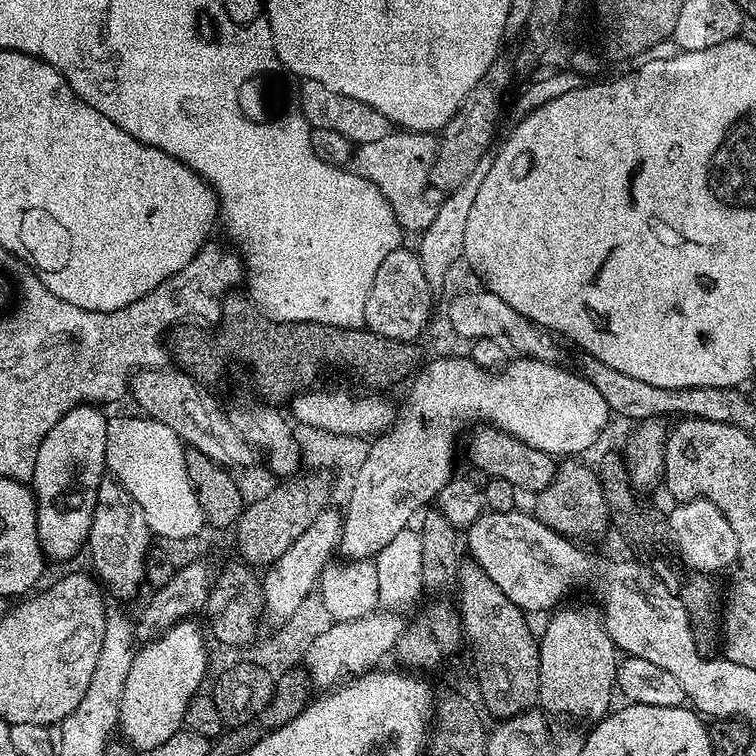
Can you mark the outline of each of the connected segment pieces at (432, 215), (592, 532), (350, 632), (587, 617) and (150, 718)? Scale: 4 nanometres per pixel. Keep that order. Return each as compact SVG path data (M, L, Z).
M389 130L386 138L378 138L378 142L366 142L355 149L354 170L359 176L365 176L379 186L380 193L386 202L390 202L396 221L405 233L423 234L436 220L438 208L434 202L432 205L428 192L437 143L437 137L430 132Z
M580 458L561 459L556 465L556 479L534 496L536 520L573 542L596 540L610 532L610 517L597 469L582 461Z
M377 610L366 617L352 621L335 621L327 631L323 631L308 642L308 649L302 661L302 667L308 672L313 685L320 690L332 690L341 683L342 678L355 678L369 670L375 669L376 664L388 651L397 647L399 636L406 627L405 617L398 612Z
M560 606L547 617L548 625L538 636L540 646L539 707L556 716L599 722L613 707L618 649L604 629L599 611Z
M195 619L181 620L174 627L166 629L155 640L147 641L137 651L132 659L130 674L126 674L126 690L122 690L122 702L120 703L119 731L124 731L123 737L140 754L151 754L170 734L181 731L184 728L184 715L186 706L201 691L200 683L208 672L208 648L204 645L204 636L196 625Z

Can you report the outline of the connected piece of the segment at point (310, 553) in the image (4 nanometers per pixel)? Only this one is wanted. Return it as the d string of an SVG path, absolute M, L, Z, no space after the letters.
M326 510L318 514L314 522L310 522L306 534L296 539L294 546L290 546L290 550L286 550L286 554L282 554L282 558L278 558L265 571L268 573L263 573L264 607L274 621L281 622L290 618L294 610L298 609L299 603L314 592L323 568L333 559L332 551L337 551L343 525L344 518L339 511Z

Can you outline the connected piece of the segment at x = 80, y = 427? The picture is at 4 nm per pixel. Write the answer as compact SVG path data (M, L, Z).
M85 402L72 408L42 438L42 446L38 446L38 458L34 462L34 474L30 487L36 497L36 521L38 522L38 538L40 547L44 549L49 561L64 560L67 556L76 556L88 543L90 526L96 509L96 495L101 480L105 479L106 442L109 417L104 414L103 407L92 402Z

